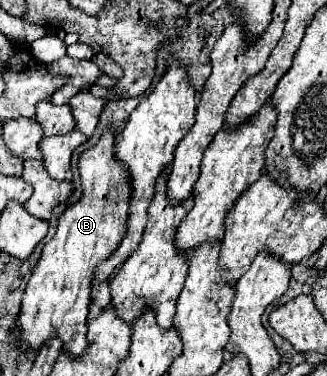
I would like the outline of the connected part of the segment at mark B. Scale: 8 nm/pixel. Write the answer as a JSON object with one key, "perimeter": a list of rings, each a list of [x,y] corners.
{"perimeter":[[[105,130],[97,146],[89,148],[79,158],[83,198],[69,206],[57,224],[57,234],[45,244],[39,264],[27,284],[23,306],[19,312],[19,330],[25,350],[41,350],[51,338],[63,342],[61,350],[69,356],[81,356],[87,348],[87,314],[91,304],[91,280],[95,266],[109,258],[125,236],[129,220],[131,186],[127,168],[115,158],[115,136]]]}

